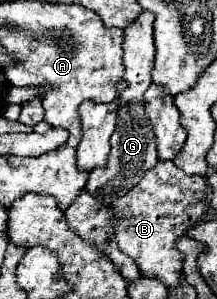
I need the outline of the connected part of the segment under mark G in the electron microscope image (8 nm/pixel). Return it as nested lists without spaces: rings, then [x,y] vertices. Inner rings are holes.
[[[128,103],[122,105],[116,113],[116,131],[110,139],[110,155],[106,161],[106,167],[90,171],[90,179],[86,183],[86,191],[104,203],[114,203],[118,197],[124,195],[144,177],[148,169],[152,169],[158,163],[158,151],[156,151],[156,139],[152,123],[144,111],[144,103]]]

